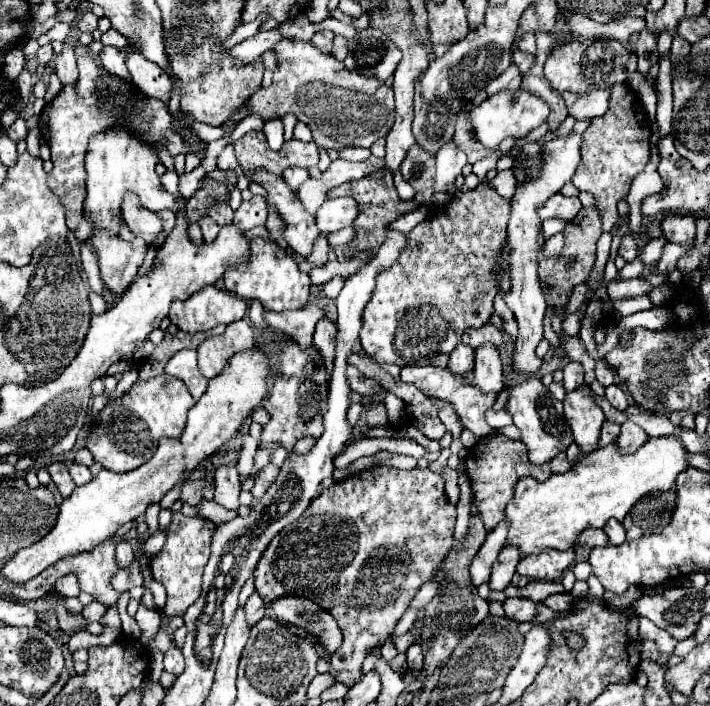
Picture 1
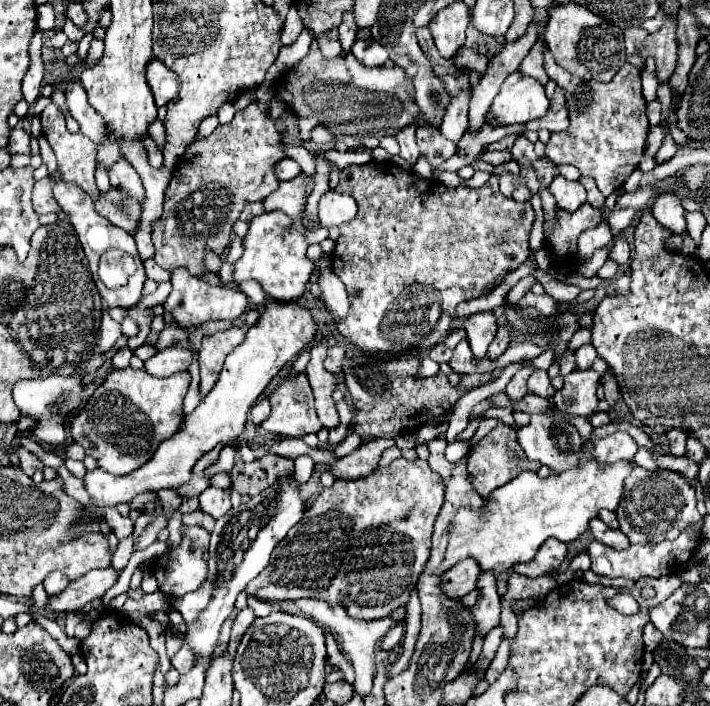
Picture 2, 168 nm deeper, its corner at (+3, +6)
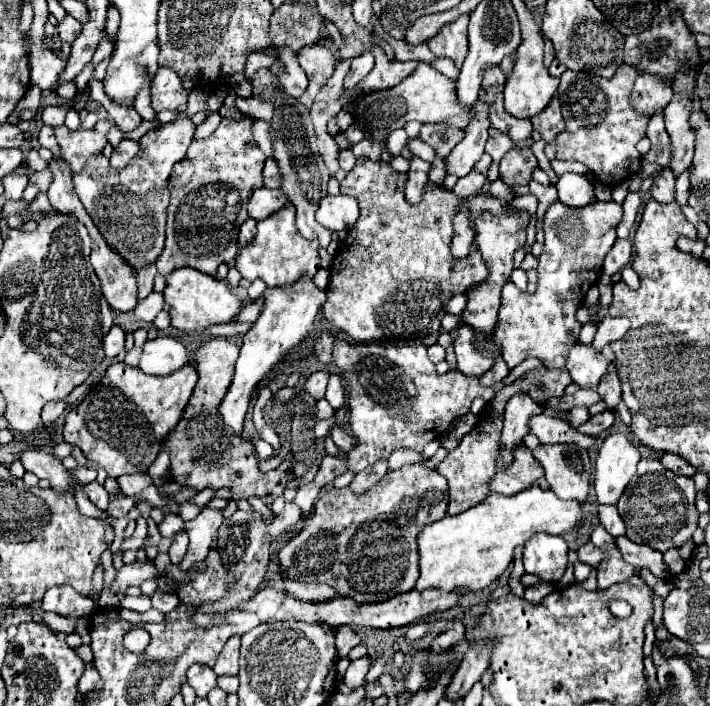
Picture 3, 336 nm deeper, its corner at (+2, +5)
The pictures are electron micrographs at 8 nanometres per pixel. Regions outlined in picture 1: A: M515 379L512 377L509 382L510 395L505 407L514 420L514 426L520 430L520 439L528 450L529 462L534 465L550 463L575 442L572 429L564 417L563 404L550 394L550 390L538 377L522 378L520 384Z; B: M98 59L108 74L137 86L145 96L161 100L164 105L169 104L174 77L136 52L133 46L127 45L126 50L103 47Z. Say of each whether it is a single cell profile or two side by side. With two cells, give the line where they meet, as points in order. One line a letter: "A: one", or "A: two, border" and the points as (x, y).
A: one
B: two, border (135, 51), (125, 59), (125, 66), (132, 83)

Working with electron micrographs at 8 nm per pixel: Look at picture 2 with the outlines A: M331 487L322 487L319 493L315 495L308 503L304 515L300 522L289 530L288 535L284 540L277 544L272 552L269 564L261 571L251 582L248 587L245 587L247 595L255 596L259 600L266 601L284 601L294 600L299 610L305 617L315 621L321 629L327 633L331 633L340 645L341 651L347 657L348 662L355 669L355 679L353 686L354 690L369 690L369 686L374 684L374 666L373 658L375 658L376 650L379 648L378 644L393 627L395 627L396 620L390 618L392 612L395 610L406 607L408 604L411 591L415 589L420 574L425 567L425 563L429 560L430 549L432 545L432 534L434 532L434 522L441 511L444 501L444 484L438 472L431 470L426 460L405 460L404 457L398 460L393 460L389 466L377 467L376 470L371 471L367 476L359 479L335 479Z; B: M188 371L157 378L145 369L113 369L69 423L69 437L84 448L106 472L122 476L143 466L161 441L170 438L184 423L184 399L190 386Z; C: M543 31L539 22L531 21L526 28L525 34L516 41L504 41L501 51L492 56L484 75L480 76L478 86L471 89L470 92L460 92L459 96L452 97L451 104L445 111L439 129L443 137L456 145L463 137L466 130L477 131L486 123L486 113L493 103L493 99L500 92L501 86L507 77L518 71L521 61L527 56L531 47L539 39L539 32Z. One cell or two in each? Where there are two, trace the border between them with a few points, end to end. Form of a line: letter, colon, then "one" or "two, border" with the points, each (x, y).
A: two, border (294, 600), (307, 597), (331, 604), (340, 603), (350, 616), (359, 619), (389, 616)
B: one
C: two, border (470, 92), (467, 105), (467, 126), (469, 128)

